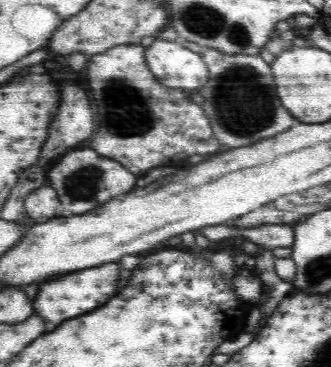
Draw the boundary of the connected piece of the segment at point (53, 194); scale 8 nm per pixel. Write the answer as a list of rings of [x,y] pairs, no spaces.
[[[44,184],[33,190],[25,199],[25,212],[33,220],[52,219],[60,213],[61,200],[55,188]]]

